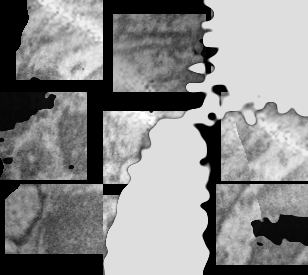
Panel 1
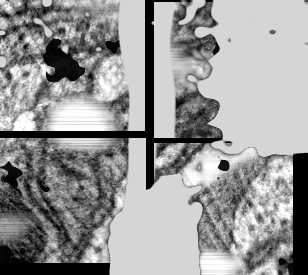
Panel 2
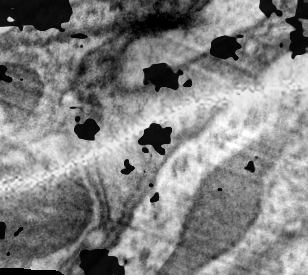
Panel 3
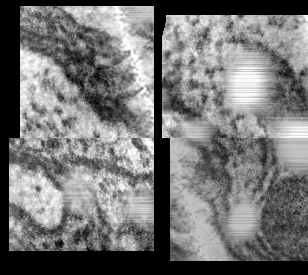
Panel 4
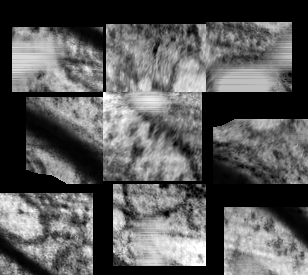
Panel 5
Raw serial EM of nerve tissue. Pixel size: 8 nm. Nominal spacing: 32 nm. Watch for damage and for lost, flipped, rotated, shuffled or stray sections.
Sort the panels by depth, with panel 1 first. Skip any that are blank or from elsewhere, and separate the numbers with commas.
1, 2, 3, 5, 4

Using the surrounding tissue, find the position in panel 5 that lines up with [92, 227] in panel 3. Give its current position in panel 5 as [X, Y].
[95, 61]

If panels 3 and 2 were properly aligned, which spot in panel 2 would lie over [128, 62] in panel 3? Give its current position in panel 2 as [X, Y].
[94, 80]

